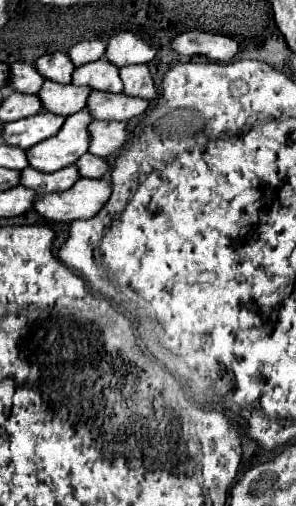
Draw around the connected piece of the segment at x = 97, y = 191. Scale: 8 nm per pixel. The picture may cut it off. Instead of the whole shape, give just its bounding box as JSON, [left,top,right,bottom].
[33,179,109,223]

